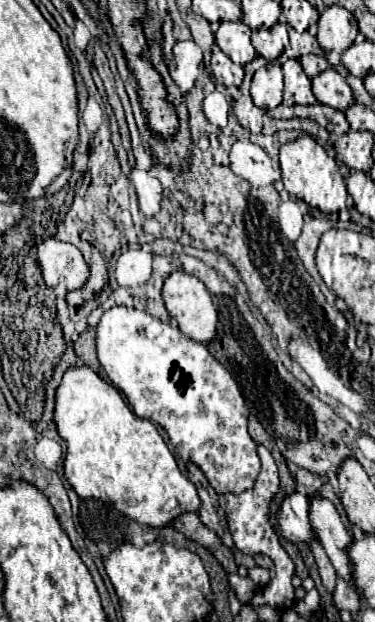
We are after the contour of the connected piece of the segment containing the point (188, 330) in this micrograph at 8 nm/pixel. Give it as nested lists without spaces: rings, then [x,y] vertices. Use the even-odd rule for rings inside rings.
[[[178,270],[174,274],[170,274],[164,282],[162,288],[162,298],[164,304],[172,316],[172,320],[178,322],[178,328],[192,340],[208,346],[214,336],[216,336],[216,324],[218,324],[218,312],[214,308],[212,296],[208,294],[208,290],[204,288],[204,284],[200,284],[200,280],[196,280],[194,276],[186,274],[184,270]]]

